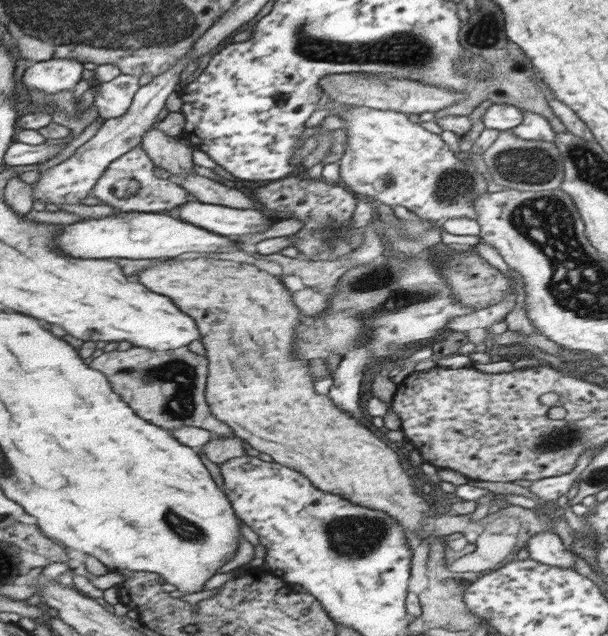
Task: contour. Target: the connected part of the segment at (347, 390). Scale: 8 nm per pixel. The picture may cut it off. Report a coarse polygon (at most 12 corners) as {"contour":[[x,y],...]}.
{"contour":[[365,346],[351,350],[331,372],[333,402],[360,414]]}

